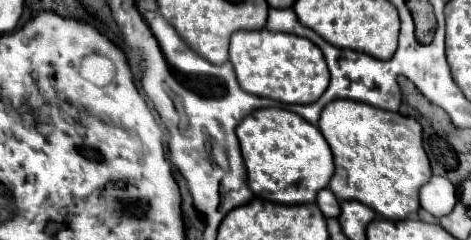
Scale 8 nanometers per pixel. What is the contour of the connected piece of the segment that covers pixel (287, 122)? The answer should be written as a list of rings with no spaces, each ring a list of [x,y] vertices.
[[[257,109],[239,123],[237,137],[249,189],[261,199],[283,205],[315,203],[317,193],[325,189],[333,177],[333,155],[325,137],[297,113],[285,109]]]

